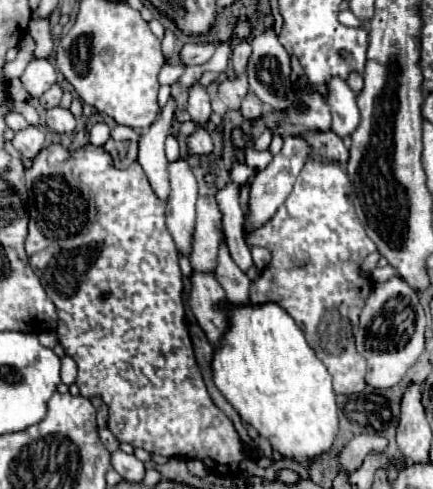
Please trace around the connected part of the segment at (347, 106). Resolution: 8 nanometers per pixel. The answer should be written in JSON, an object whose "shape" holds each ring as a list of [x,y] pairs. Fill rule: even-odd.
{"shape":[[[338,76],[328,82],[328,104],[332,112],[332,130],[342,138],[350,136],[360,122],[360,112],[356,106],[356,94]]]}

